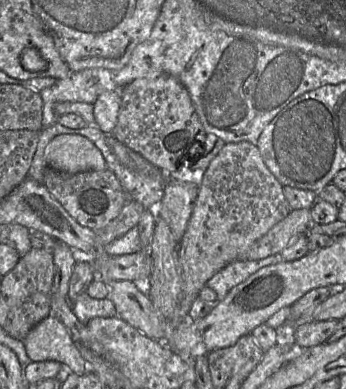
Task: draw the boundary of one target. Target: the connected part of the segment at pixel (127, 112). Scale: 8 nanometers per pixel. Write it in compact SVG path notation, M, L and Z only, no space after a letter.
M166 74L155 79L135 79L122 89L120 111L112 136L171 178L193 178L190 177L193 174L191 163L205 153L202 149L205 132L186 88L176 77Z

